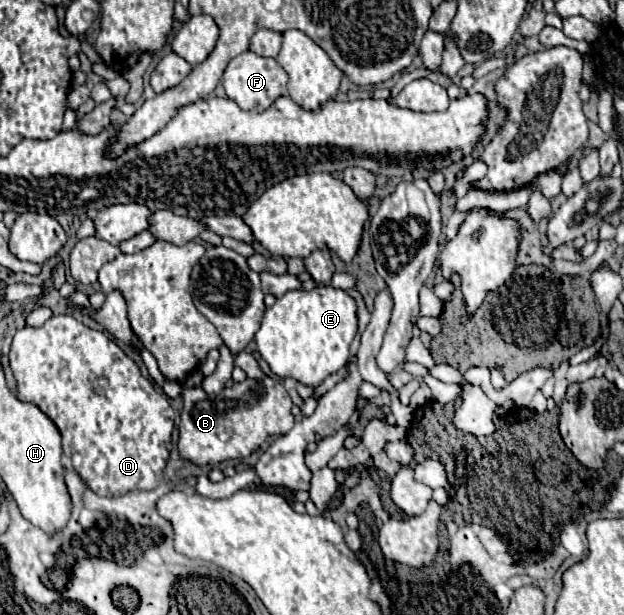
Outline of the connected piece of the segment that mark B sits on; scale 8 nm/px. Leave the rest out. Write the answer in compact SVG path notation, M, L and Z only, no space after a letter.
M271 377L247 379L225 387L217 395L205 393L201 387L185 387L181 391L183 411L179 425L179 457L197 467L217 465L229 459L243 459L257 451L269 437L287 433L293 427L291 399L281 383L273 385Z

